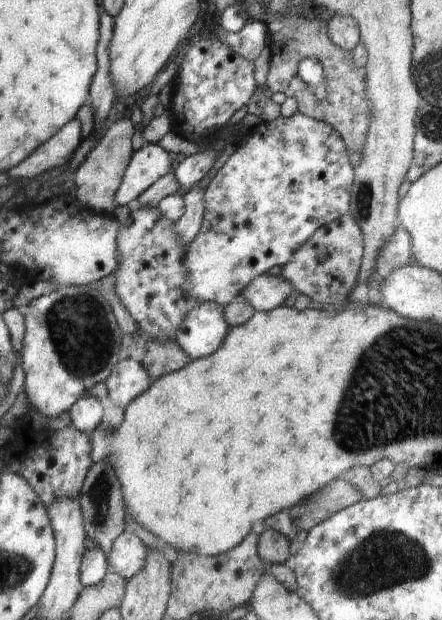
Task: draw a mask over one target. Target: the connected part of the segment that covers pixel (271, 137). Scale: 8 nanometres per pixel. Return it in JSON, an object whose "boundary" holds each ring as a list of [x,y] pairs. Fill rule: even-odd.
{"boundary":[[[295,113],[290,117],[280,115],[270,122],[260,122],[246,138],[244,142],[232,152],[232,155],[224,162],[224,165],[217,170],[216,176],[212,178],[210,184],[205,188],[204,193],[204,216],[200,232],[191,240],[185,248],[184,266],[188,270],[188,296],[196,298],[196,301],[210,301],[218,304],[227,305],[236,297],[240,296],[242,290],[254,280],[266,274],[274,266],[286,266],[292,254],[298,250],[324,224],[334,222],[340,216],[350,213],[352,178],[354,178],[354,168],[348,158],[349,152],[336,130],[326,122],[306,117],[303,114]]]}

